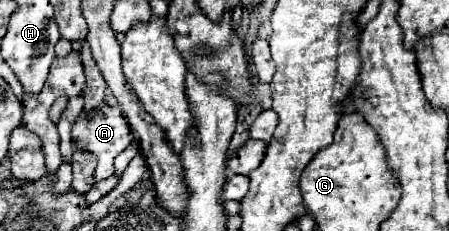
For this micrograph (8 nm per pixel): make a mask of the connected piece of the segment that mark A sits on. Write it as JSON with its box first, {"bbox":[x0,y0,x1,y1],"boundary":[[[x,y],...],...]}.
{"bbox":[72,101,132,183],"boundary":[[[102,101],[98,105],[98,109],[94,109],[92,113],[84,113],[84,111],[80,113],[76,123],[72,125],[72,141],[74,141],[76,149],[94,153],[98,157],[98,165],[96,165],[96,173],[94,173],[96,183],[102,179],[108,179],[116,173],[114,159],[116,159],[116,155],[120,155],[130,145],[130,141],[132,141],[130,133],[132,133],[130,123],[126,121],[120,107],[112,107],[106,101]]]}

